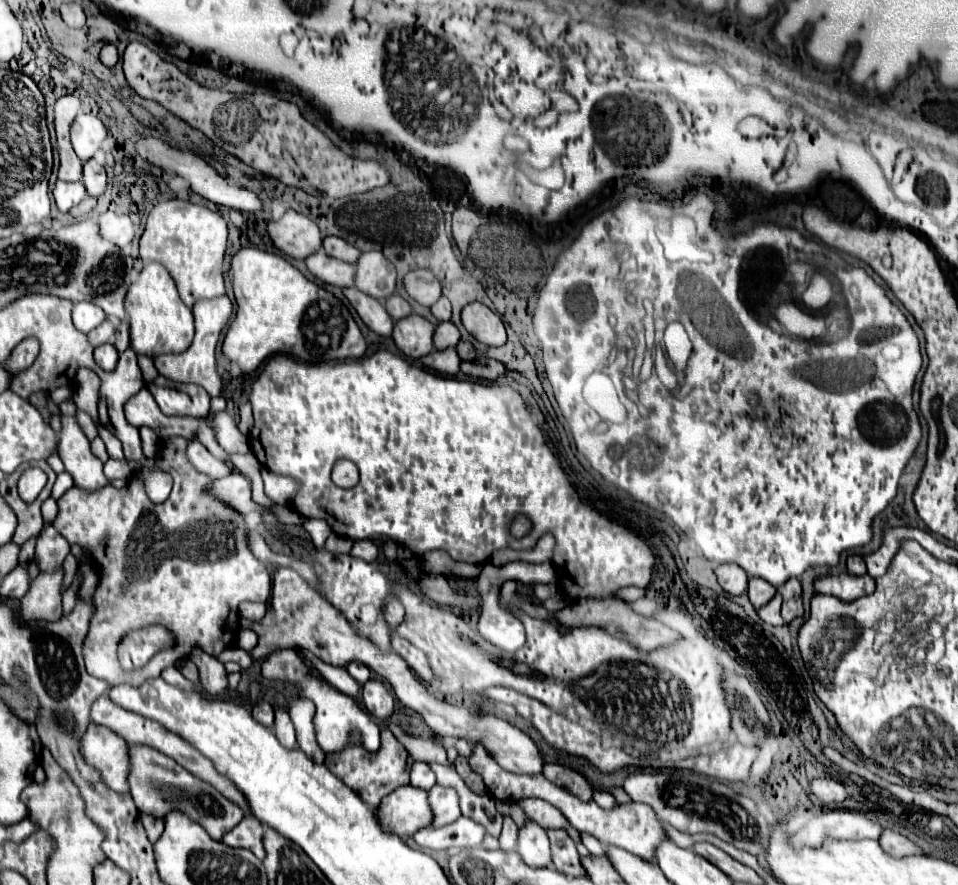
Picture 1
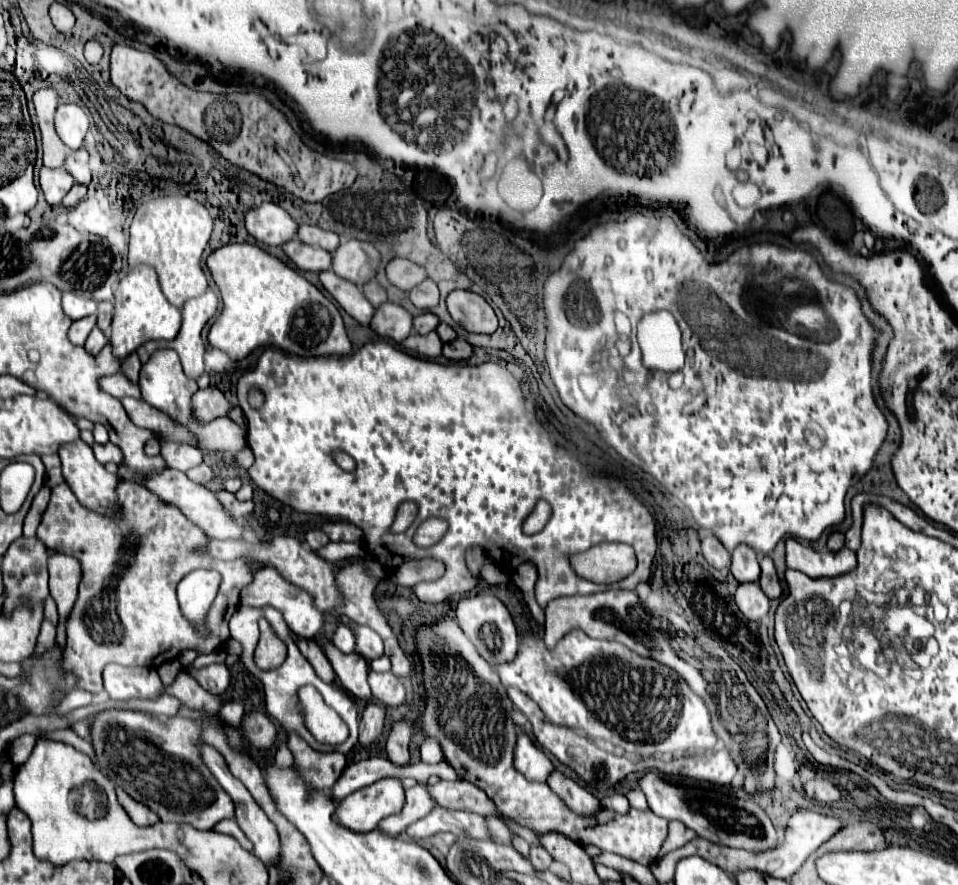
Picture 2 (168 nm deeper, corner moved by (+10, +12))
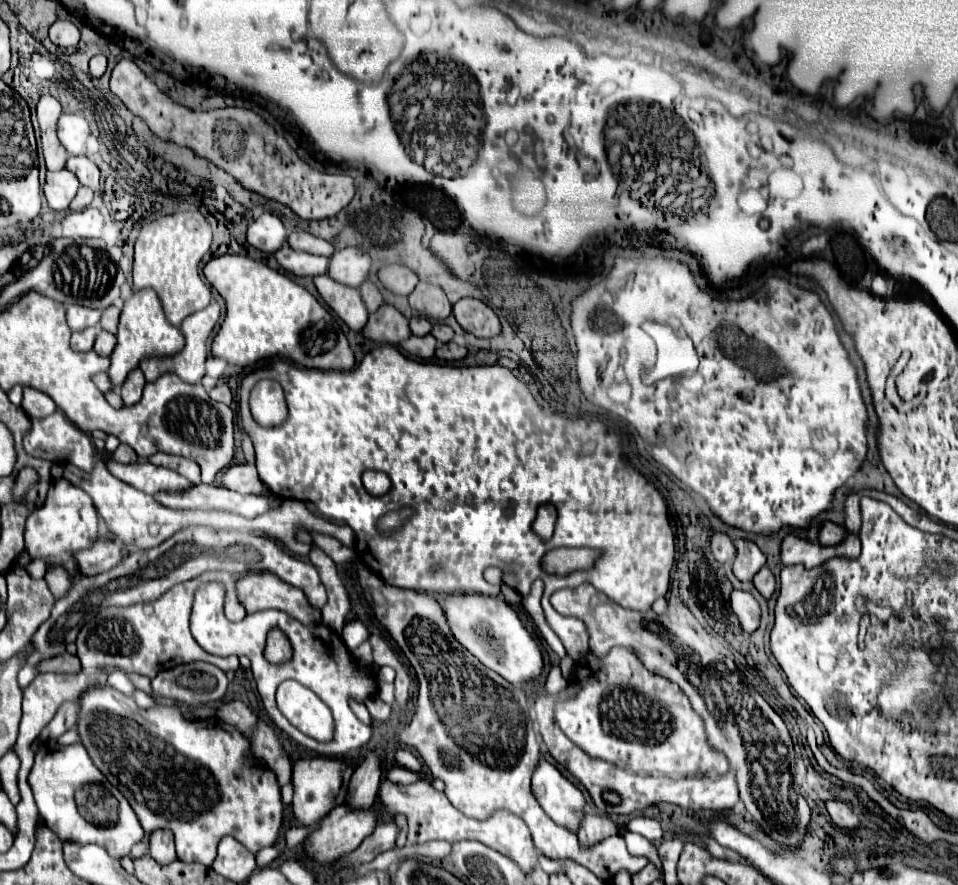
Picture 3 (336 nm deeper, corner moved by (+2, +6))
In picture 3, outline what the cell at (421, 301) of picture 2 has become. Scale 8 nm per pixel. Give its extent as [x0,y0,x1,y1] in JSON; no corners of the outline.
[408,282,452,320]

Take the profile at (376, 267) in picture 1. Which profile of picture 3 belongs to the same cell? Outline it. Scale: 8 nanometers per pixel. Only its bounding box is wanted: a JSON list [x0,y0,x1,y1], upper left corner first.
[328,248,370,288]

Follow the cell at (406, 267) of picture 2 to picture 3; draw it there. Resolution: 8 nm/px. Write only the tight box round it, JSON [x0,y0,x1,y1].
[378,264,418,296]

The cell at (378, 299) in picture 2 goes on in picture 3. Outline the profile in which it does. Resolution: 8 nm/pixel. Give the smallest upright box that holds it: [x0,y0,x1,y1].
[360,280,384,312]

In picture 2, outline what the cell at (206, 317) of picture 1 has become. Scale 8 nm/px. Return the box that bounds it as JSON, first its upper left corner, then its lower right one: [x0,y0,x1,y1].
[138,290,218,378]

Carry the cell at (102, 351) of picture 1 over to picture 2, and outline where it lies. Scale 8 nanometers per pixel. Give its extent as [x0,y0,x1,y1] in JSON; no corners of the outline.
[84,328,108,354]

